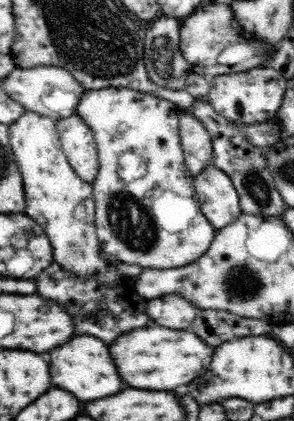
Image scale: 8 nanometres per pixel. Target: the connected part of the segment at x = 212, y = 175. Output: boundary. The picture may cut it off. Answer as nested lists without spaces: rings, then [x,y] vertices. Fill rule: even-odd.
[[[214,165],[207,166],[194,177],[193,187],[204,216],[216,231],[242,214],[232,179]]]

